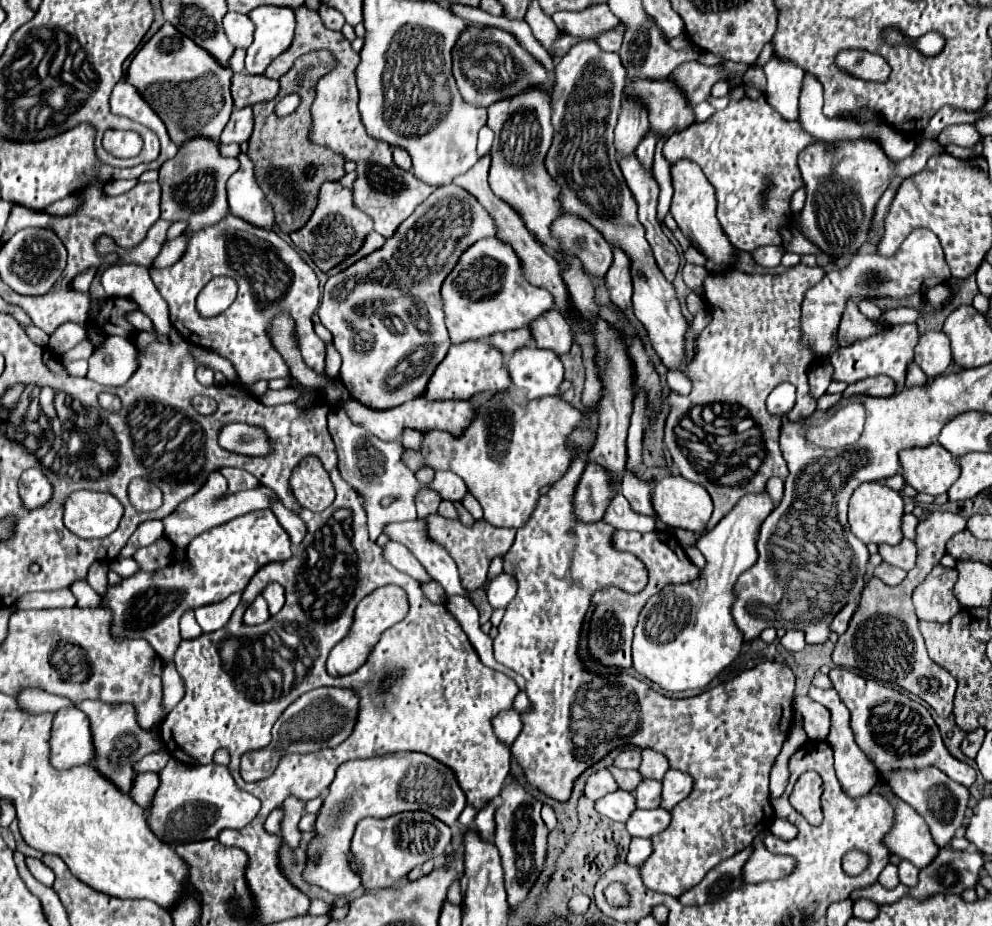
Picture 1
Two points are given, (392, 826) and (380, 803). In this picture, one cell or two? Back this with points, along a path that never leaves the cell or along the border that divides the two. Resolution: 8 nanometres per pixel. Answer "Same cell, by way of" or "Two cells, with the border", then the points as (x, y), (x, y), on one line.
Two cells, with the border (349, 855), (352, 838), (356, 826), (361, 819), (384, 819), (392, 817), (397, 813), (424, 811), (430, 813), (433, 817), (439, 818), (447, 825)

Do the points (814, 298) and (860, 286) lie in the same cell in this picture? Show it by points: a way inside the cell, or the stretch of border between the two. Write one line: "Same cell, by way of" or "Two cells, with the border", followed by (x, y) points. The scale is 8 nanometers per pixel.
Same cell, by way of (847, 292)

